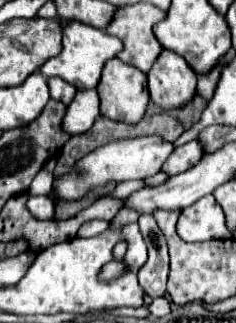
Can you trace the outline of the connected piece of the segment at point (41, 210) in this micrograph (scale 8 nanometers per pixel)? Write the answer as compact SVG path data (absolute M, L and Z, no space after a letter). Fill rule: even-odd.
M29 196L27 208L39 220L53 220L53 202L47 196Z

